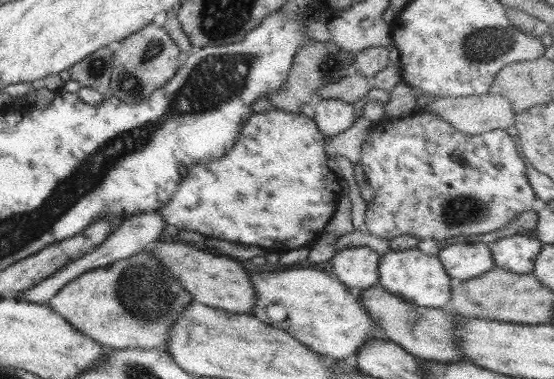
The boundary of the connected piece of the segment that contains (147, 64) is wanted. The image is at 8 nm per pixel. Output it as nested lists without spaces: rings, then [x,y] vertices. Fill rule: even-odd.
[[[154,23],[123,39],[114,50],[115,57],[110,75],[111,94],[128,104],[138,104],[161,89],[175,75],[180,50],[169,34]]]

